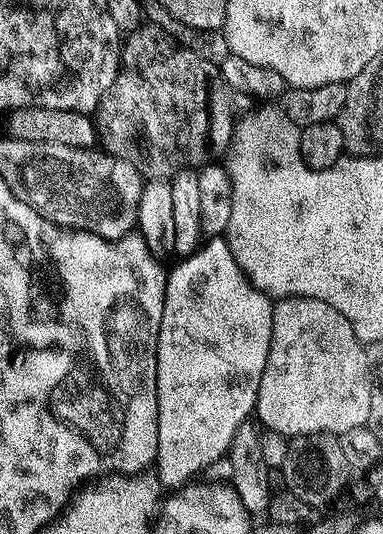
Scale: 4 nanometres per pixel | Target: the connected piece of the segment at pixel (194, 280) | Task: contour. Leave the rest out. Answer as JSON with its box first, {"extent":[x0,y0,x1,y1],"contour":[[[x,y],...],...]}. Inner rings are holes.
{"extent":[155,238,273,486],"contour":[[[208,238],[192,256],[183,257],[168,272],[158,334],[158,450],[155,471],[164,486],[191,481],[200,471],[225,459],[238,426],[256,409],[258,386],[270,352],[273,301],[246,278],[227,239]]]}

